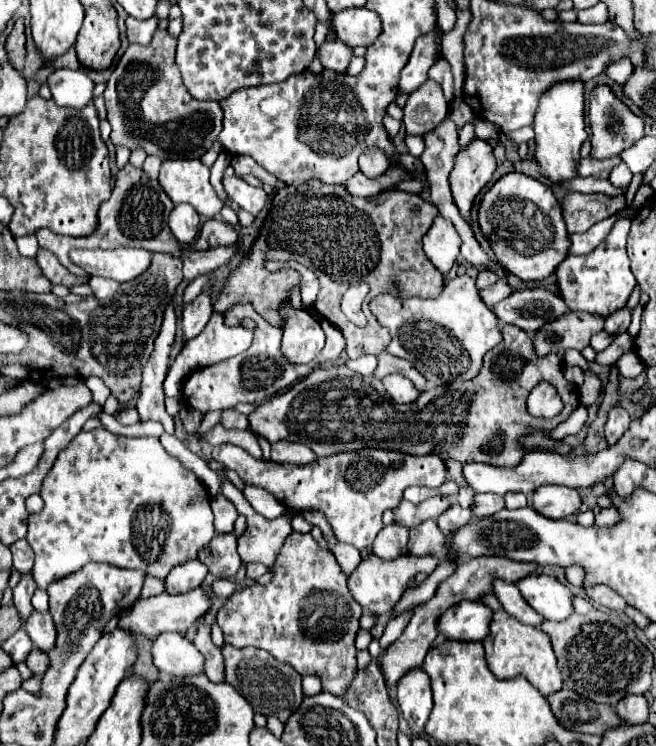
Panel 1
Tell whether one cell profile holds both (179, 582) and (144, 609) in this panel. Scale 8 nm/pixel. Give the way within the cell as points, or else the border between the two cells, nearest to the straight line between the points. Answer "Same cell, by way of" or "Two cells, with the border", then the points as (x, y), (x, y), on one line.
Two cells, with the border (165, 591), (168, 592), (168, 594), (178, 595), (185, 594), (186, 592), (191, 592), (192, 590), (201, 587)

